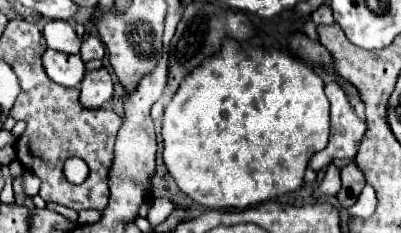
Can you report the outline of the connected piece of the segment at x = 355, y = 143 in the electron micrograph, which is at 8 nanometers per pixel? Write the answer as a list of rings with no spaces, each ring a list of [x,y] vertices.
[[[335,81],[325,85],[325,95],[331,103],[331,135],[327,147],[309,161],[313,171],[327,167],[333,159],[353,159],[367,129],[367,125],[357,119],[343,89]]]

